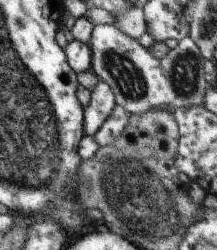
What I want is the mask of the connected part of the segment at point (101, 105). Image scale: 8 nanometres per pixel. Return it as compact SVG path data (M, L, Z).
M99 81L94 89L89 91L90 101L83 107L82 135L93 137L94 133L100 129L100 124L106 121L110 115L114 103L114 95L106 83Z

